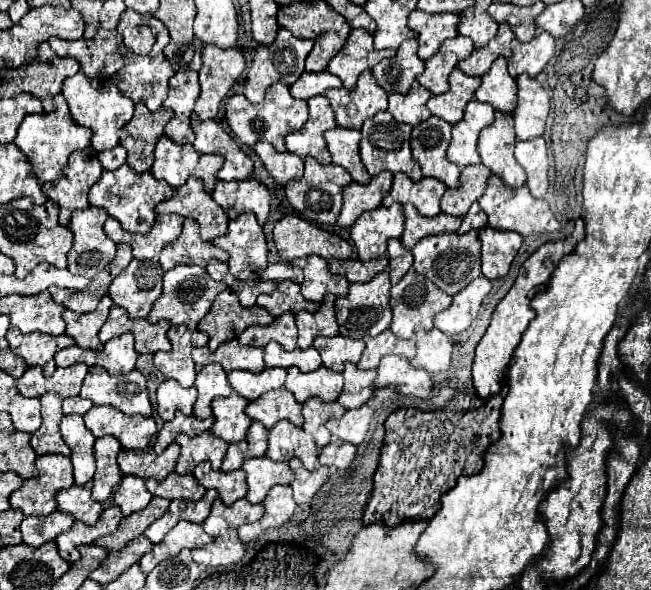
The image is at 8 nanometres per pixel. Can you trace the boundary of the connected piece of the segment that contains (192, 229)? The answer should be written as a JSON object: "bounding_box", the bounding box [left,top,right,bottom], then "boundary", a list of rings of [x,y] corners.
{"bounding_box":[160,220,222,270],"boundary":[[[186,220],[180,236],[174,242],[168,242],[160,252],[160,264],[164,270],[170,270],[176,264],[198,264],[206,266],[210,258],[222,260],[222,250],[214,244],[204,242],[198,234],[198,224]]]}

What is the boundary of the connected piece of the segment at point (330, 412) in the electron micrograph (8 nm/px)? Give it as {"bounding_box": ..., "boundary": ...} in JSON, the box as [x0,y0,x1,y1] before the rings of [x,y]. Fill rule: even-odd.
{"bounding_box":[302,398,344,448],"boundary":[[[310,398],[302,404],[302,416],[304,416],[304,432],[314,438],[318,448],[326,446],[330,442],[330,432],[326,428],[326,422],[334,416],[342,416],[344,408],[336,402],[322,402],[318,398]]]}

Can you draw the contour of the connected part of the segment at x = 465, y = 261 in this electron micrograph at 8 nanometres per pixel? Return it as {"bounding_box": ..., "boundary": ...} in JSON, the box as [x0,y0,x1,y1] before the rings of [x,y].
{"bounding_box":[414,230,480,296],"boundary":[[[470,230],[466,234],[446,232],[440,236],[426,236],[414,248],[414,270],[426,278],[430,278],[440,290],[454,296],[458,294],[468,282],[480,276],[480,242],[478,232]]]}

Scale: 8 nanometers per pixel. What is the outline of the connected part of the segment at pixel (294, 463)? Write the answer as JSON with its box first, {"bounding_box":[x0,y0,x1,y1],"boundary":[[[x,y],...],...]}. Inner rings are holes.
{"bounding_box":[290,458,330,504],"boundary":[[[292,458],[290,462],[290,468],[294,472],[294,482],[290,484],[292,490],[294,490],[294,500],[296,504],[306,504],[312,500],[312,496],[322,488],[324,482],[328,482],[328,476],[330,476],[330,470],[326,466],[320,466],[316,470],[306,470],[302,466],[302,462],[298,458]]]}

